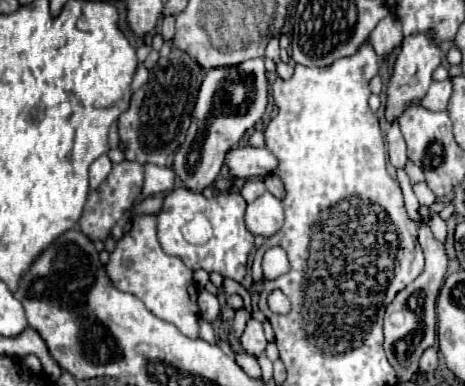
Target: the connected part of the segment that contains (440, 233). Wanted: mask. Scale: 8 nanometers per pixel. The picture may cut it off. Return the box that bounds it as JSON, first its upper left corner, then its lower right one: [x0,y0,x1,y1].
[431,212,447,242]

